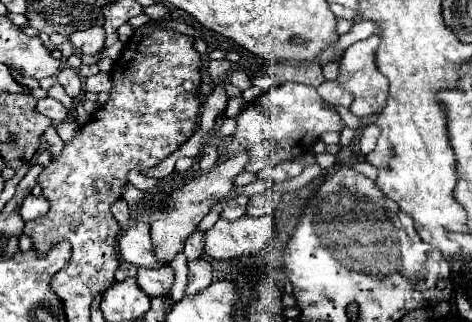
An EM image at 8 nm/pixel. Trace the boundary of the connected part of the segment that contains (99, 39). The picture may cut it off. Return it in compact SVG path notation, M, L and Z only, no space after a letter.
M91 26L81 32L73 32L69 36L71 44L79 48L83 54L97 54L105 48L105 30L101 26Z

